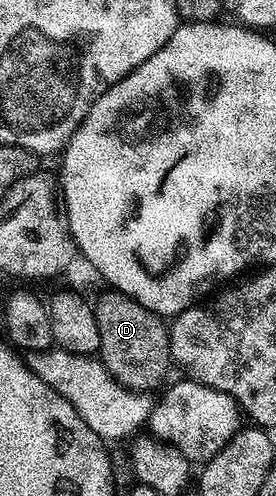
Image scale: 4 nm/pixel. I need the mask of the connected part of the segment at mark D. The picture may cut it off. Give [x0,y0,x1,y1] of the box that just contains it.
[94,288,173,391]

